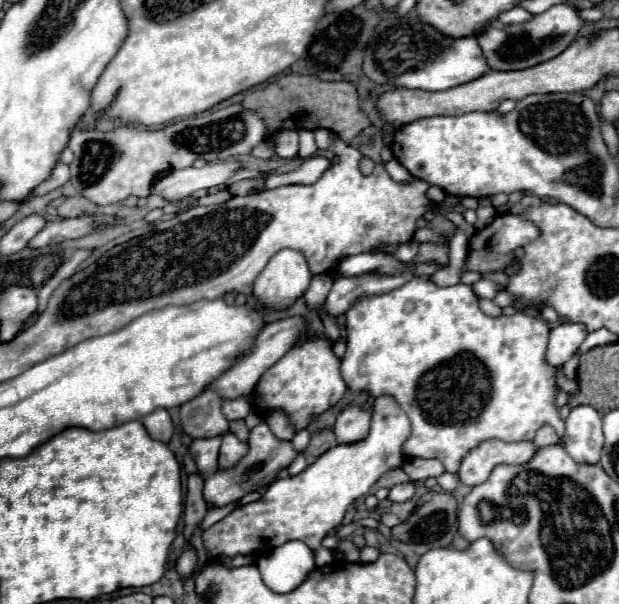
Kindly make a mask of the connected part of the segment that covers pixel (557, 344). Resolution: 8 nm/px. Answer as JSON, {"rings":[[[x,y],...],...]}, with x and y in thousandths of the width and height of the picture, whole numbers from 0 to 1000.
{"rings":[[[906,535],[890,545],[880,598],[897,611],[897,637],[903,647],[913,651],[932,647],[932,634],[913,624],[910,604],[932,584],[945,558],[948,558],[948,545],[945,538],[935,535]]]}

